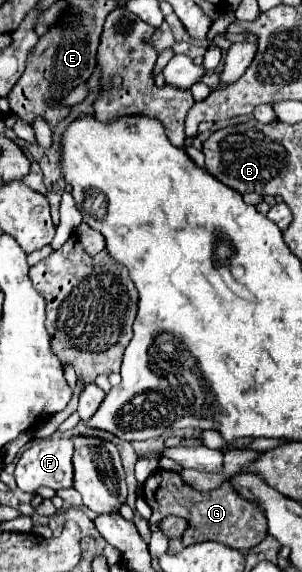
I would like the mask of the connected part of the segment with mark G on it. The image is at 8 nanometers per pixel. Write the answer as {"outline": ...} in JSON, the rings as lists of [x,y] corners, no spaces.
{"outline":[[[156,470],[144,484],[144,498],[148,506],[152,508],[152,522],[160,522],[166,516],[174,514],[188,522],[186,532],[182,534],[182,544],[192,546],[206,540],[222,542],[234,550],[250,550],[258,546],[266,538],[266,514],[256,504],[250,504],[244,500],[236,490],[232,490],[232,484],[226,482],[222,488],[216,488],[214,492],[194,492],[192,488],[182,486],[182,478],[178,472],[164,472]]]}

